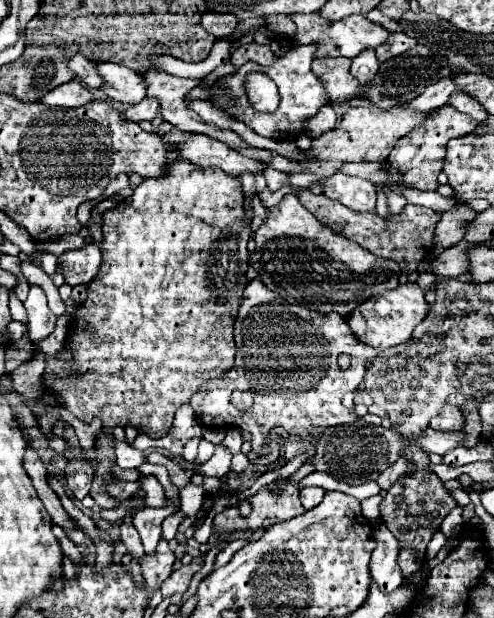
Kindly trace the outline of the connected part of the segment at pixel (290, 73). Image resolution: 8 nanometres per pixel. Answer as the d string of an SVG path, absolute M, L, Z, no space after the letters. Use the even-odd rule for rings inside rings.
M303 44L303 46L297 46L293 48L289 54L281 56L275 64L271 66L259 66L255 62L247 62L243 64L241 68L237 68L237 72L233 76L225 76L221 78L221 82L225 86L229 86L237 98L237 106L235 110L231 110L233 116L237 116L241 122L245 122L251 130L255 130L257 134L261 136L267 136L267 138L275 138L275 140L295 140L303 130L303 122L307 120L307 116L315 114L321 106L325 106L329 102L325 90L323 90L323 84L311 74L311 60L317 52L317 44ZM249 72L261 72L261 74L267 74L279 88L279 94L281 94L281 104L277 108L277 112L273 114L265 114L265 112L257 112L253 106L245 106L245 76Z

